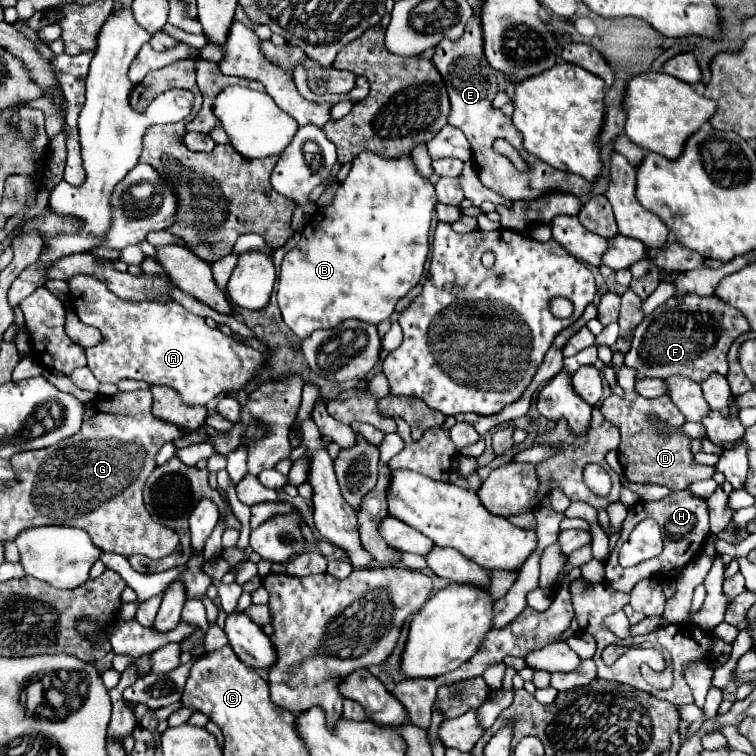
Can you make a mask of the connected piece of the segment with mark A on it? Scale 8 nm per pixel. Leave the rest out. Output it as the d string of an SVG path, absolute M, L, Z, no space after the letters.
M74 276L68 286L78 318L98 328L104 336L98 346L86 348L88 368L100 382L118 384L124 378L132 378L166 384L176 388L184 402L206 404L218 394L240 392L268 362L266 354L222 334L218 328L210 328L202 316L188 312L174 300L122 300L106 284L90 276Z

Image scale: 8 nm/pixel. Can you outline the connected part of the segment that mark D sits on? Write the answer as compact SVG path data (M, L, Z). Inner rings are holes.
M622 366L618 372L618 384L624 388L624 398L610 395L602 402L604 416L614 422L622 432L622 442L618 448L618 458L624 468L624 474L628 482L656 482L664 484L670 490L684 490L688 484L704 478L714 476L712 466L702 466L694 460L694 454L688 448L688 434L682 432L684 416L678 412L678 408L672 404L668 396L658 396L652 400L646 400L634 392L634 380L636 370ZM652 418L658 420L658 424L666 426L666 432L660 432L658 426L652 422Z

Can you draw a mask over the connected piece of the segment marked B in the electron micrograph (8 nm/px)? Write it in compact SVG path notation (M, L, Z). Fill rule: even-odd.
M362 152L362 154L358 154L352 160L352 168L350 168L348 176L344 178L344 182L338 186L338 190L334 194L334 200L330 202L330 206L326 206L324 210L318 210L308 220L308 224L300 232L300 238L298 238L296 246L282 260L276 298L278 298L278 306L280 306L280 312L282 312L282 318L284 318L286 326L298 338L304 340L314 330L318 330L318 328L336 328L338 324L342 324L348 318L358 318L358 320L370 322L370 324L380 324L382 320L390 318L390 314L394 312L398 300L402 296L406 296L420 282L420 278L422 278L424 262L426 262L426 256L428 256L428 232L430 232L430 222L432 222L432 212L434 212L436 202L438 202L438 198L436 198L436 192L434 192L432 182L426 180L424 176L420 176L420 172L416 170L416 166L412 162L412 156L400 156L398 160L386 160L386 158L376 156L374 152Z

